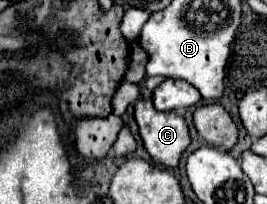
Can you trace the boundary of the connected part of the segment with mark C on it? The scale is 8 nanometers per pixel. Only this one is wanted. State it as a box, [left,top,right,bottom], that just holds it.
[134,100,190,168]

